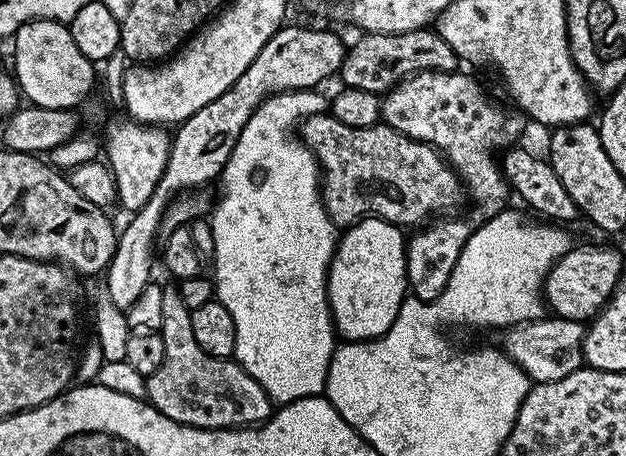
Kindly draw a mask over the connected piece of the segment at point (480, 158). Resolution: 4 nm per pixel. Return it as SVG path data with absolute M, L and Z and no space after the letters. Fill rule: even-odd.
M461 70L420 71L381 96L381 122L435 147L454 168L465 194L474 202L467 219L438 217L409 236L406 244L408 291L413 298L425 303L435 303L440 293L444 293L448 277L452 277L452 269L456 269L456 261L460 261L460 253L474 229L507 210L508 184L498 154L517 140L514 138L521 133L524 122L521 114L509 115L504 108L497 107L472 76L462 74Z

